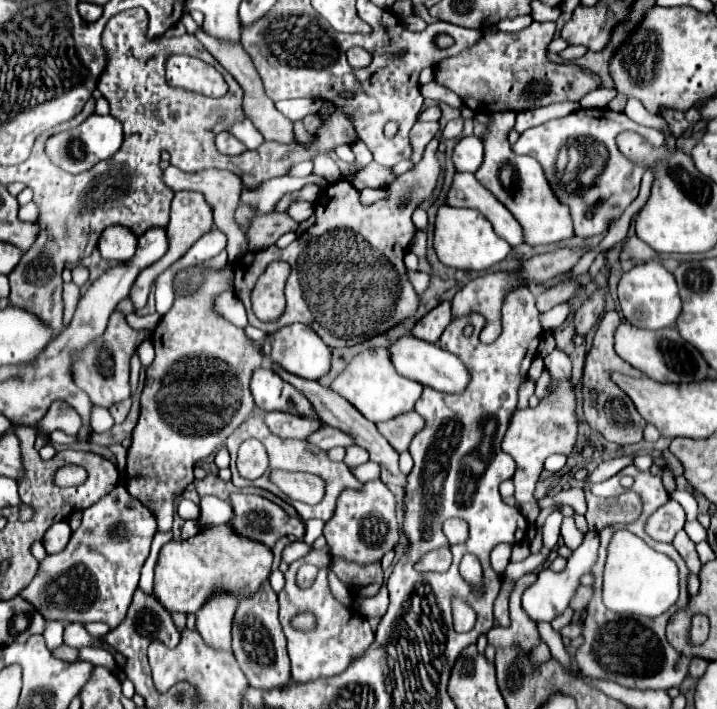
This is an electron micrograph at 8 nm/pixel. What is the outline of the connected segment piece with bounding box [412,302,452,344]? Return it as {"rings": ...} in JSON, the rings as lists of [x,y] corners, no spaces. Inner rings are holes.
{"rings":[[[442,302],[438,308],[434,308],[432,312],[428,312],[414,328],[412,328],[412,336],[438,344],[444,328],[450,324],[452,314],[450,314],[450,302]]]}

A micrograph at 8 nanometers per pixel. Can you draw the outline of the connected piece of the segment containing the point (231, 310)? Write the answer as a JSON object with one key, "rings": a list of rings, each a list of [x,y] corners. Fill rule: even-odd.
{"rings":[[[222,292],[220,298],[216,300],[216,306],[218,306],[218,312],[222,312],[222,316],[228,322],[232,322],[234,326],[240,326],[240,328],[248,326],[246,310],[244,310],[244,306],[240,304],[240,300],[236,298],[234,292]]]}

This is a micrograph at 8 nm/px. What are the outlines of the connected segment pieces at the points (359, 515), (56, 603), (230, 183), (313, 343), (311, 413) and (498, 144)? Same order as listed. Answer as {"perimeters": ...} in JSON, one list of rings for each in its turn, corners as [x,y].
{"perimeters":[[[[366,482],[362,490],[342,490],[334,516],[326,522],[326,540],[332,558],[344,558],[360,566],[380,562],[382,556],[398,544],[400,524],[396,520],[396,498],[380,482]]],[[[118,484],[106,498],[98,500],[94,506],[84,510],[82,524],[76,532],[72,532],[68,546],[58,552],[50,554],[40,562],[38,574],[34,580],[20,592],[22,598],[32,602],[36,610],[46,620],[62,620],[62,622],[106,622],[112,628],[116,628],[132,602],[132,594],[138,586],[140,568],[150,552],[150,542],[156,534],[156,522],[154,514],[142,502],[132,498],[126,490],[126,486]]],[[[168,166],[162,172],[162,180],[164,184],[178,192],[178,190],[198,190],[206,196],[206,200],[212,204],[214,210],[214,224],[218,230],[222,230],[228,236],[228,260],[234,262],[236,258],[240,258],[242,254],[248,252],[248,242],[246,242],[246,234],[236,226],[234,222],[234,208],[240,204],[240,192],[242,192],[242,182],[236,174],[228,172],[228,170],[200,170],[200,172],[182,172],[176,166]]],[[[292,324],[292,326],[286,326],[284,330],[268,334],[264,342],[264,350],[284,370],[306,380],[320,380],[324,374],[330,372],[330,366],[332,366],[332,350],[306,324]]],[[[262,366],[260,370],[254,370],[250,390],[260,410],[278,410],[298,414],[302,418],[318,418],[314,406],[310,406],[310,400],[270,368]]],[[[496,112],[490,114],[492,124],[488,126],[484,138],[484,162],[476,172],[476,180],[488,188],[520,222],[524,230],[524,240],[530,246],[536,244],[550,244],[560,242],[574,236],[574,224],[570,218],[570,208],[558,198],[554,198],[554,190],[550,190],[550,182],[546,182],[546,174],[536,158],[530,156],[516,156],[510,152],[510,144],[506,134],[514,128],[516,112]]]]}

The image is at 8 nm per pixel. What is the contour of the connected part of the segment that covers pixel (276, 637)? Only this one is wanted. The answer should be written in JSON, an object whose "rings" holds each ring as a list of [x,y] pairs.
{"rings":[[[264,584],[254,596],[238,604],[232,626],[232,648],[238,666],[246,674],[250,686],[260,690],[274,690],[286,688],[290,684],[292,674],[290,674],[290,658],[286,652],[286,636],[278,622],[278,596],[270,588],[270,584]]]}

